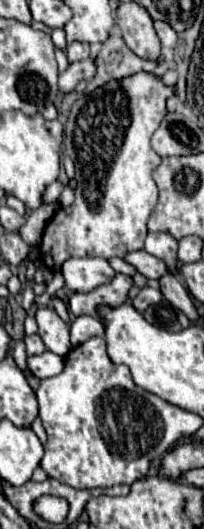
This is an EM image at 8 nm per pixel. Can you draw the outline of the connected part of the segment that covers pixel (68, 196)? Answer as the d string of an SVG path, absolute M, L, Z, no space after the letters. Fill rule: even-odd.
M75 178L69 181L69 183L65 186L63 192L59 196L57 202L60 207L68 207L74 201L74 190L77 186L77 181Z

